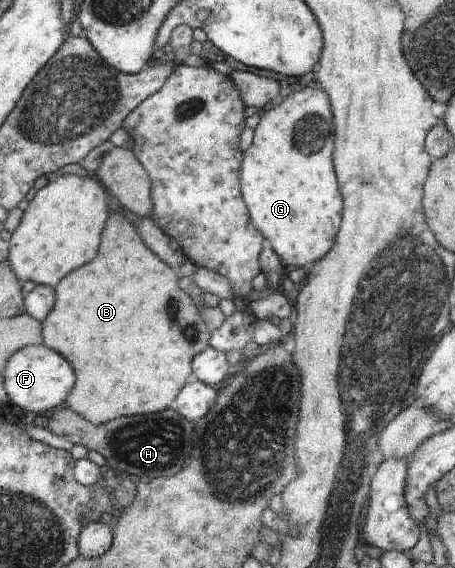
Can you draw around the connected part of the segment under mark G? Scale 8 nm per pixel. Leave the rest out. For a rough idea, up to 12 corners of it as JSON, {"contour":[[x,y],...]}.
{"contour":[[286,90],[243,154],[250,220],[285,266],[334,245],[328,96]]}

